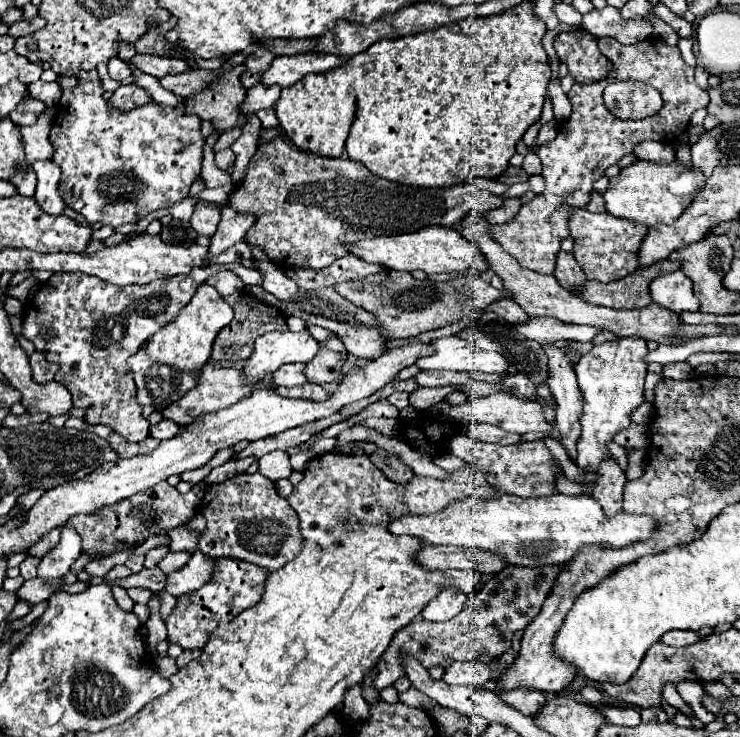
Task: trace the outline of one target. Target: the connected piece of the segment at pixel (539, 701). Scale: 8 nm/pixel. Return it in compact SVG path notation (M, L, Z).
M510 689L510 693L498 693L498 697L526 715L534 715L544 705L544 695L534 693L534 689Z

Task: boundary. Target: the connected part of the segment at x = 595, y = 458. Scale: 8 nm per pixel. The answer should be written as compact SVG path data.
M622 337L606 341L592 347L578 365L574 367L578 385L586 405L582 407L582 437L578 441L578 459L576 465L582 471L596 471L600 461L610 455L606 443L612 441L618 429L630 425L630 413L644 403L644 377L646 377L646 357L648 347L642 337Z

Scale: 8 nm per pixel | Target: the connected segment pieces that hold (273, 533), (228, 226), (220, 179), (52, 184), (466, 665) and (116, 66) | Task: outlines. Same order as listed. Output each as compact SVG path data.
M240 473L224 483L208 485L200 513L206 519L206 529L200 533L198 549L208 557L242 559L272 573L302 549L296 511L276 493L274 483L260 473Z
M230 205L222 207L222 219L218 225L218 231L212 235L212 243L210 243L210 259L214 259L216 255L220 255L222 251L226 251L228 247L232 247L234 243L242 241L246 231L254 225L256 217L254 215L244 215L234 211Z
M214 129L214 133L210 137L206 137L206 145L204 145L204 163L202 163L202 177L206 181L206 187L220 187L230 183L230 175L226 175L226 171L220 171L214 165L214 143L218 141L220 131Z
M36 161L34 171L38 175L38 187L34 199L38 201L40 209L48 215L62 215L64 213L64 201L58 195L58 179L60 169L52 161Z
M456 661L444 669L442 681L450 685L470 685L470 687L484 687L492 689L490 669L480 661Z
M112 57L112 59L108 61L108 75L110 75L112 79L116 79L116 81L122 81L122 79L126 79L126 77L132 75L132 69L130 69L122 59Z

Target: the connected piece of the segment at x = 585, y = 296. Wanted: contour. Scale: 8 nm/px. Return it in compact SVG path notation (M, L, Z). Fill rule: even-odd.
M660 261L644 269L636 269L634 273L626 275L624 279L612 283L598 283L586 281L584 291L580 293L582 301L590 301L594 305L614 307L614 309L638 309L652 303L650 297L650 281L658 275L682 269L680 261Z

